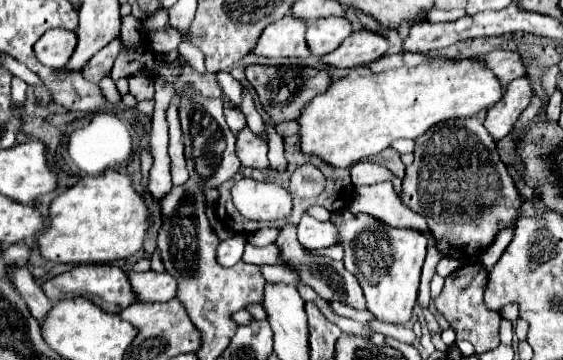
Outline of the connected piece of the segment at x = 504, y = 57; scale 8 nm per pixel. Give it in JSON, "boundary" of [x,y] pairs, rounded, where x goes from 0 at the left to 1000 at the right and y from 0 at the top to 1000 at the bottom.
{"boundary":[[[872,142],[865,153],[854,153],[854,164],[890,219],[893,247],[911,219],[936,208],[936,175],[933,175],[933,164],[918,142]]]}

